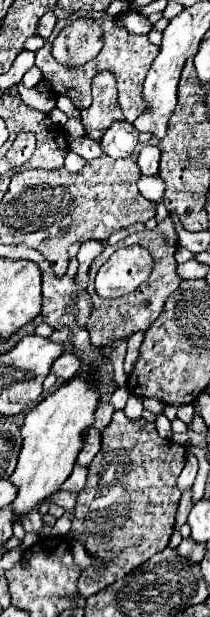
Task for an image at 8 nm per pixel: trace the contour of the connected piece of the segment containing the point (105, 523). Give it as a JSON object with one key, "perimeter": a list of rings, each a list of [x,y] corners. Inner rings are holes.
{"perimeter":[[[115,410],[111,424],[101,432],[101,450],[89,464],[87,484],[77,496],[71,524],[75,540],[101,560],[79,576],[77,590],[85,598],[121,580],[153,554],[167,548],[181,498],[177,476],[183,466],[183,446],[161,438],[153,422],[145,418],[129,420],[123,410]],[[103,564],[105,568],[101,568]]]}

